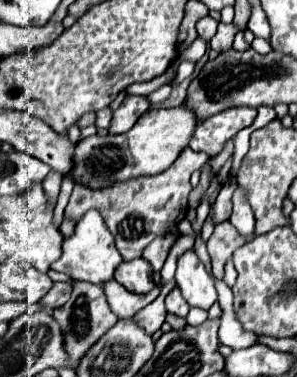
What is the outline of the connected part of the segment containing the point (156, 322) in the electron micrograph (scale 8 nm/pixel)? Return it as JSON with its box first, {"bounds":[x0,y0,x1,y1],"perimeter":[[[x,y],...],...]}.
{"bounds":[134,279,175,336],"perimeter":[[[175,279],[165,283],[160,295],[154,300],[154,304],[142,308],[142,310],[134,316],[134,322],[138,322],[138,326],[142,326],[142,328],[146,330],[146,334],[152,336],[152,334],[154,334],[156,330],[160,330],[160,326],[164,324],[164,320],[166,320],[165,297],[175,286]]]}

